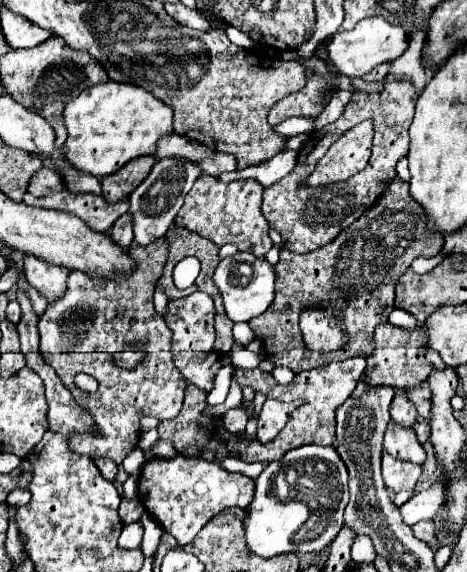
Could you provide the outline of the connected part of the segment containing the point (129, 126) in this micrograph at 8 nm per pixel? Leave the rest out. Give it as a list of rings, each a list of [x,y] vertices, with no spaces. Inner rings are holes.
[[[108,81],[88,87],[72,99],[64,109],[64,123],[68,127],[66,159],[102,179],[136,157],[156,155],[158,139],[172,133],[172,109],[138,85]]]

